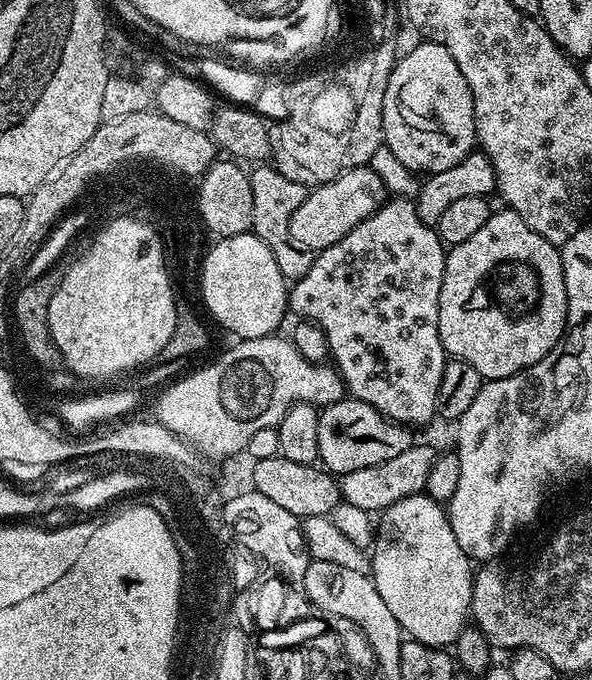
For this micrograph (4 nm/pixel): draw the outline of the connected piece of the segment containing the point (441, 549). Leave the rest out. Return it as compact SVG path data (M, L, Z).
M417 494L394 502L379 517L375 540L370 575L401 629L426 646L447 649L455 645L470 620L474 564L458 546L441 501Z

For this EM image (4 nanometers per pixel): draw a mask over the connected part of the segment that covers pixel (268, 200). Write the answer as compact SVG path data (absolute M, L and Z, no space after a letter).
M256 166L250 172L250 194L254 197L254 218L251 231L262 242L266 242L270 254L274 254L274 262L278 262L278 270L282 270L285 281L301 280L310 270L314 259L313 253L300 248L290 238L290 218L294 218L294 210L306 202L310 191L309 185L294 182L294 178L286 178L275 166Z

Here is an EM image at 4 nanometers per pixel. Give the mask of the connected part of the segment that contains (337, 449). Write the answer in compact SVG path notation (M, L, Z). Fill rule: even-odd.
M345 398L327 405L321 411L318 418L318 454L319 463L327 471L333 474L343 474L362 470L362 466L378 466L378 462L390 462L390 458L402 454L402 450L412 447L414 437L411 436L409 429L403 424L397 424L395 420L389 420L375 408L361 400Z

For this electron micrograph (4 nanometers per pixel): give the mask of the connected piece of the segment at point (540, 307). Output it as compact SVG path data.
M511 210L493 211L492 217L466 242L447 249L438 302L438 334L449 357L470 362L485 381L510 378L532 368L550 349L559 345L568 323L568 299L560 248L530 230Z

